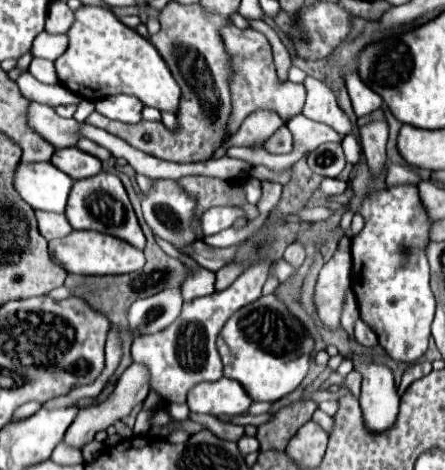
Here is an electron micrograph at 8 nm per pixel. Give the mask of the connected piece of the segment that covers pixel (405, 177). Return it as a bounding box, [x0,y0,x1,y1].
[386,165,420,187]

